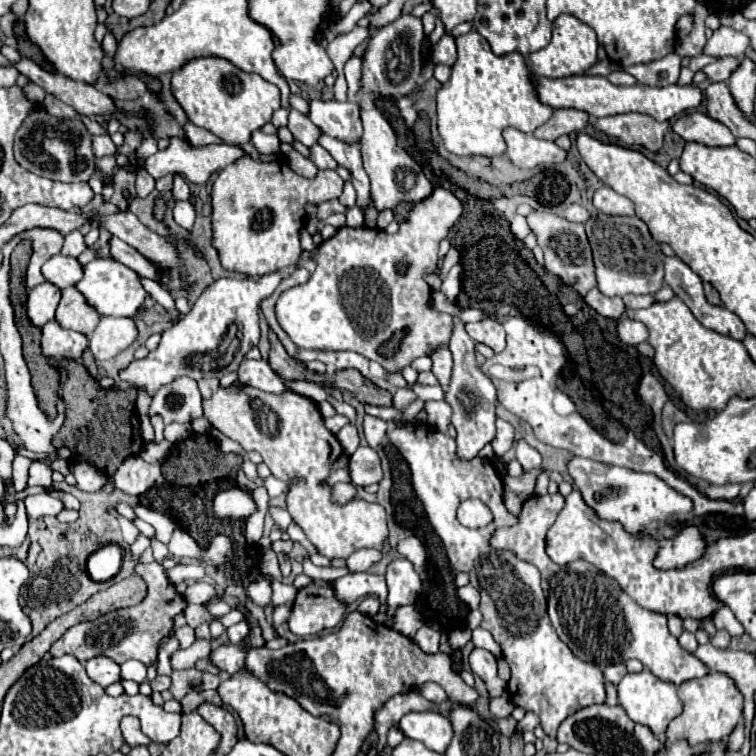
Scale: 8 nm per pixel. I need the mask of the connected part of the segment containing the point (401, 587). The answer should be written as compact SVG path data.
M397 558L387 568L387 626L395 624L395 612L401 606L415 604L417 596L423 592L423 582L407 558Z

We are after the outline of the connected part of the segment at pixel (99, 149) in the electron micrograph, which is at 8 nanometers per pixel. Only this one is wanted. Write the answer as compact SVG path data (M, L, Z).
M93 136L91 142L93 142L93 152L95 152L97 158L103 158L103 156L111 154L111 148L117 148L117 146L113 144L111 136Z

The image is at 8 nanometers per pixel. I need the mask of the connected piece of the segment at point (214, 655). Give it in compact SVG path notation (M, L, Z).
M221 646L215 652L211 652L211 662L225 672L239 672L245 668L245 658L247 658L247 648L243 646Z

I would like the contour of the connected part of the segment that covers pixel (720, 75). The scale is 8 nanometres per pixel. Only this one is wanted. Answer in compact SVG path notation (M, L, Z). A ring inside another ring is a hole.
M725 56L725 58L719 58L717 62L709 64L707 68L703 68L703 72L709 76L709 80L713 82L727 82L731 72L739 66L739 58L735 56Z

